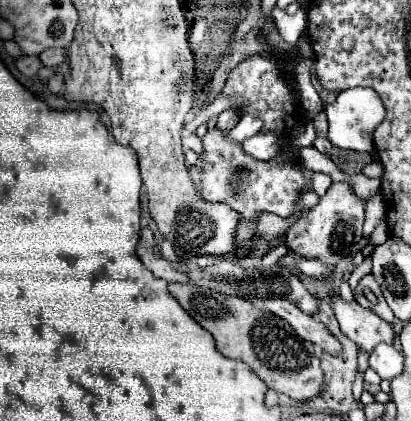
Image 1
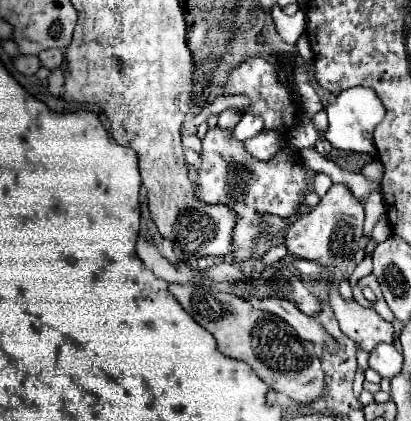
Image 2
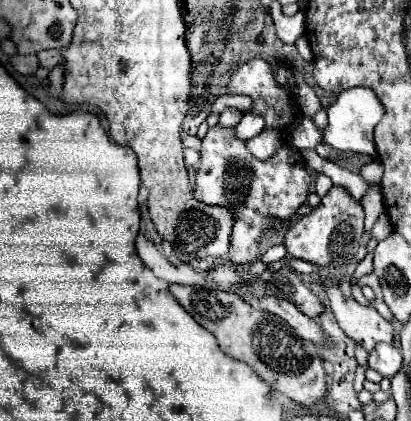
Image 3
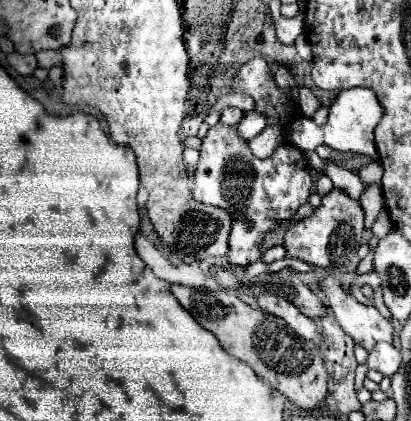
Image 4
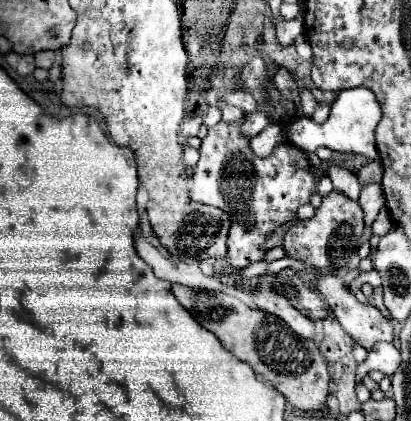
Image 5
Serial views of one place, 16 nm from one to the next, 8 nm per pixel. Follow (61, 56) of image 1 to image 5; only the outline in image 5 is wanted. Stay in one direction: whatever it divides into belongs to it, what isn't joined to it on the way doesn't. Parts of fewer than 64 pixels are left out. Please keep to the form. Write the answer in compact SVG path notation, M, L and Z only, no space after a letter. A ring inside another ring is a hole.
M48 50L48 52L36 52L34 54L34 58L36 58L36 66L38 68L44 68L44 70L50 70L50 66L54 64L54 60L56 60L56 52L52 52L52 50Z

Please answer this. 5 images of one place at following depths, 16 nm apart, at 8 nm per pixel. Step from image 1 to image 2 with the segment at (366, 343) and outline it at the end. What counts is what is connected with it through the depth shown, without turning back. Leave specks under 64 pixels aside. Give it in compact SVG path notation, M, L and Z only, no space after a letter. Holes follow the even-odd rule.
M336 284L328 288L328 302L336 314L342 332L366 352L370 352L380 342L392 344L392 324L386 322L374 308L364 308L356 300L344 300Z

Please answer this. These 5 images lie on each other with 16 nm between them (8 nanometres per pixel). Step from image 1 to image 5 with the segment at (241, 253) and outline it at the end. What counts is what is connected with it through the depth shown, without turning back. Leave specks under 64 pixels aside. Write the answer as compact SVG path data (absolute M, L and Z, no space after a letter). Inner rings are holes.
M242 116L238 122L230 122L230 124L228 124L228 122L218 122L214 128L208 130L208 134L206 134L206 138L202 140L202 146L200 146L200 160L198 160L198 164L196 164L194 172L192 172L192 186L190 186L190 198L192 198L192 200L196 200L196 202L200 202L200 204L214 206L214 208L220 208L220 210L224 210L224 212L230 216L230 232L228 232L228 242L226 242L226 244L228 244L226 262L228 262L230 268L246 268L246 266L250 266L250 264L254 264L254 262L262 262L262 260L264 260L264 254L266 254L266 238L268 238L276 228L280 228L280 226L288 224L290 220L294 220L298 208L300 208L302 204L308 204L308 202L310 202L310 196L316 192L316 176L314 176L314 168L312 168L312 164L310 164L310 160L308 160L308 154L306 154L304 150L296 148L296 146L288 146L288 142L282 142L282 144L278 144L278 146L272 150L272 154L270 154L268 158L258 158L258 156L252 152L252 148L250 148L250 138L244 136L244 132L242 132L242 122L244 122L244 118L246 118L246 116Z

